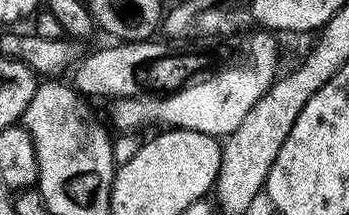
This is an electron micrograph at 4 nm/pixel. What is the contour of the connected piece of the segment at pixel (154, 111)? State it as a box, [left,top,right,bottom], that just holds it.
[111,32,279,136]

